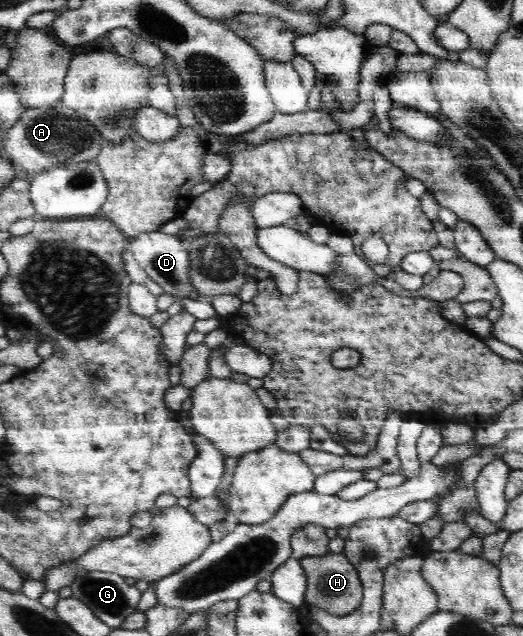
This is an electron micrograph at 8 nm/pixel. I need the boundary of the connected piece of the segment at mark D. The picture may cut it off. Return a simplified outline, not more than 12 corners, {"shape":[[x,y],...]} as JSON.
{"shape":[[151,231],[129,239],[139,266],[179,298],[200,299],[187,243]]}

